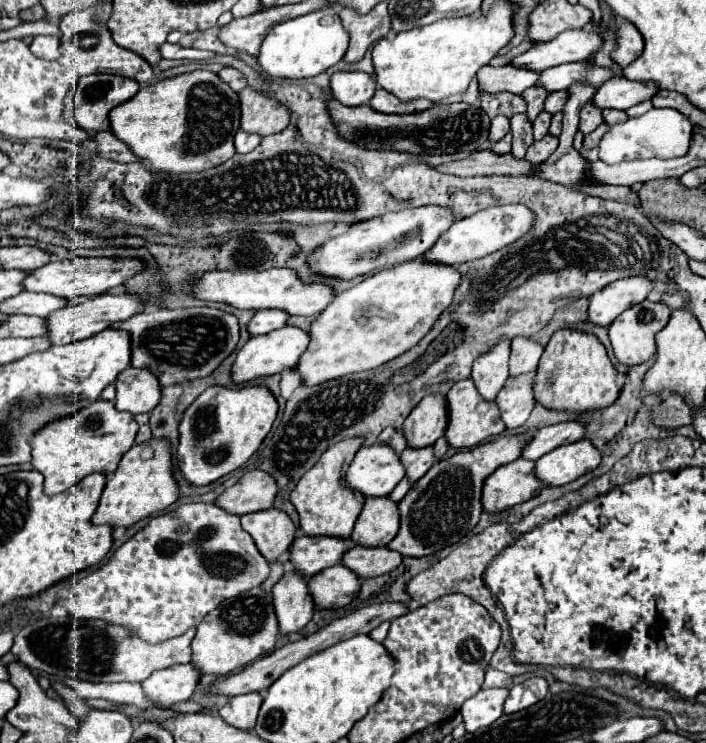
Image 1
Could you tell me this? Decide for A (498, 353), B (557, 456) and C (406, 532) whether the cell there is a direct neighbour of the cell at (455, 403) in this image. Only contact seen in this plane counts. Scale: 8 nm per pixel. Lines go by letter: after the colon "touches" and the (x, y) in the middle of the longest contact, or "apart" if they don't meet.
A: touches (479, 392)
B: apart
C: touches (483, 441)

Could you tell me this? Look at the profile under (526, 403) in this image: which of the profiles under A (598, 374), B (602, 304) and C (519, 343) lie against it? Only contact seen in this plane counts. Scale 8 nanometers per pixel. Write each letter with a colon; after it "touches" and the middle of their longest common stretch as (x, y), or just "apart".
A: touches (532, 389)
B: apart
C: touches (521, 374)

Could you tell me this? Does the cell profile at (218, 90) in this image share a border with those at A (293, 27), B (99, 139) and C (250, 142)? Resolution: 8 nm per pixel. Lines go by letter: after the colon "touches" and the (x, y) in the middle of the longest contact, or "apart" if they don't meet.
A: apart
B: touches (124, 144)
C: touches (233, 140)

